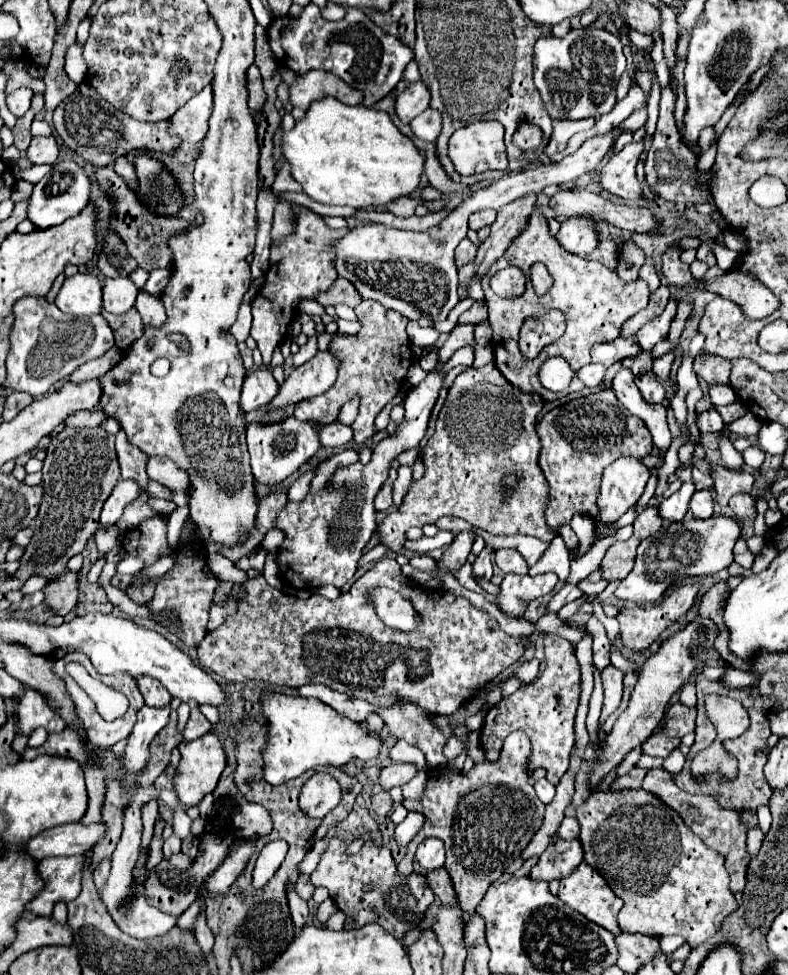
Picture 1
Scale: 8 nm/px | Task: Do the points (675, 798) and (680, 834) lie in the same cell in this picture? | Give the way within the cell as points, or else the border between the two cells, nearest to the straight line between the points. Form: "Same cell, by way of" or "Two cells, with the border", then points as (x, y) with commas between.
Two cells, with the border (642, 787), (647, 792), (655, 794), (663, 804), (677, 812), (685, 821), (685, 824), (709, 848), (723, 856), (725, 866)

